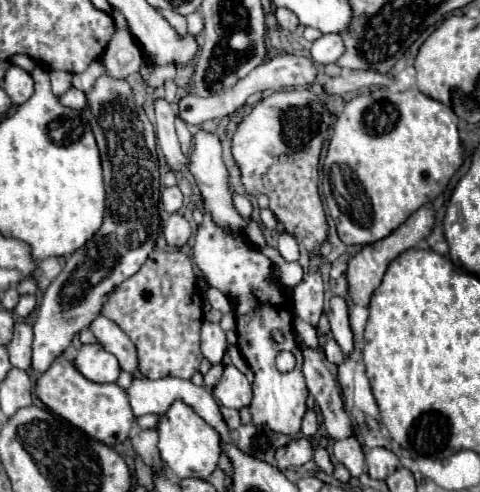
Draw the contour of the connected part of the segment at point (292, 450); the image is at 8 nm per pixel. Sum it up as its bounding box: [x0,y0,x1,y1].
[286,438,312,466]

